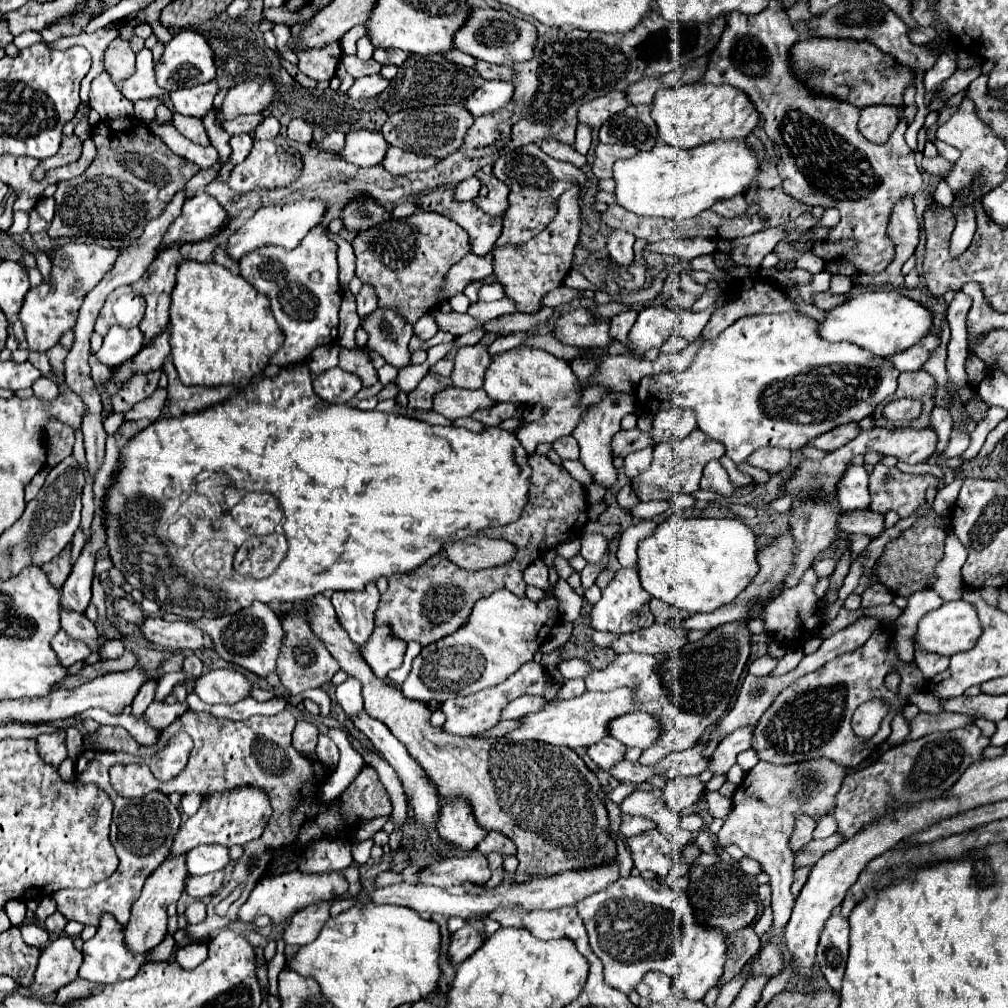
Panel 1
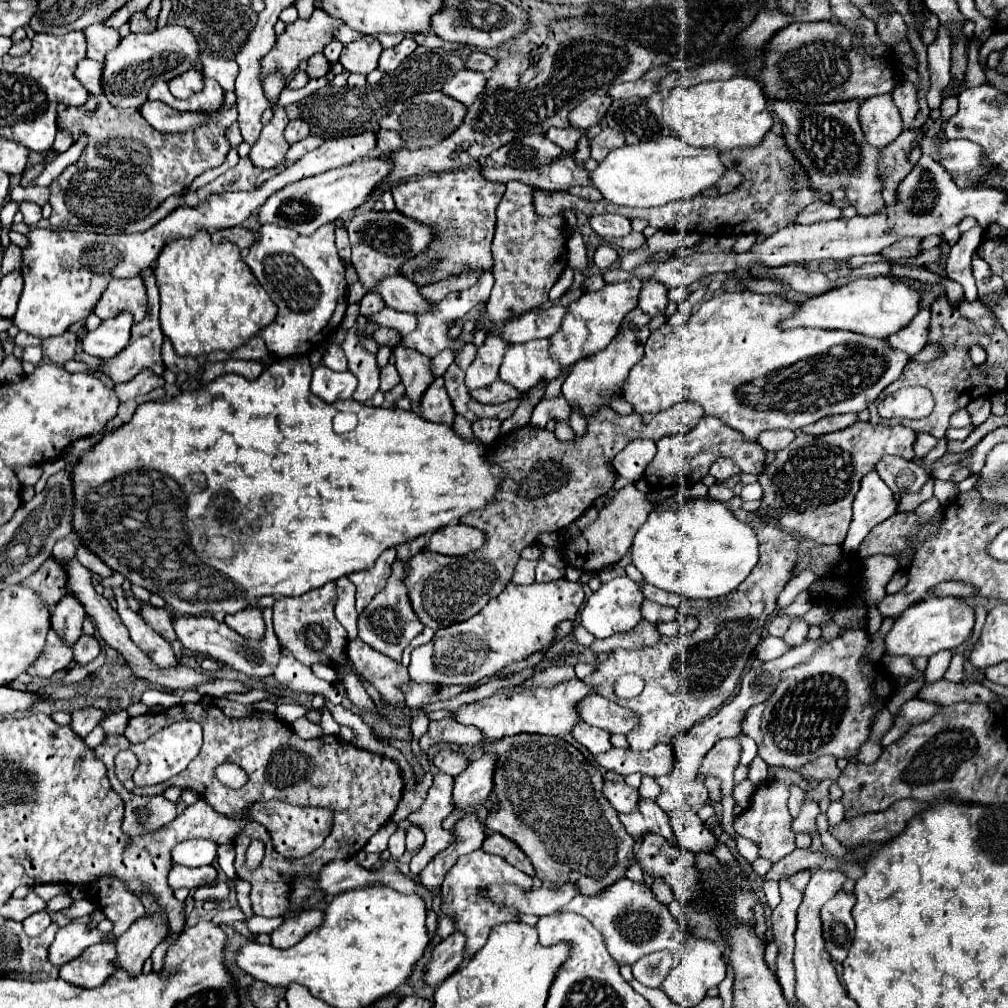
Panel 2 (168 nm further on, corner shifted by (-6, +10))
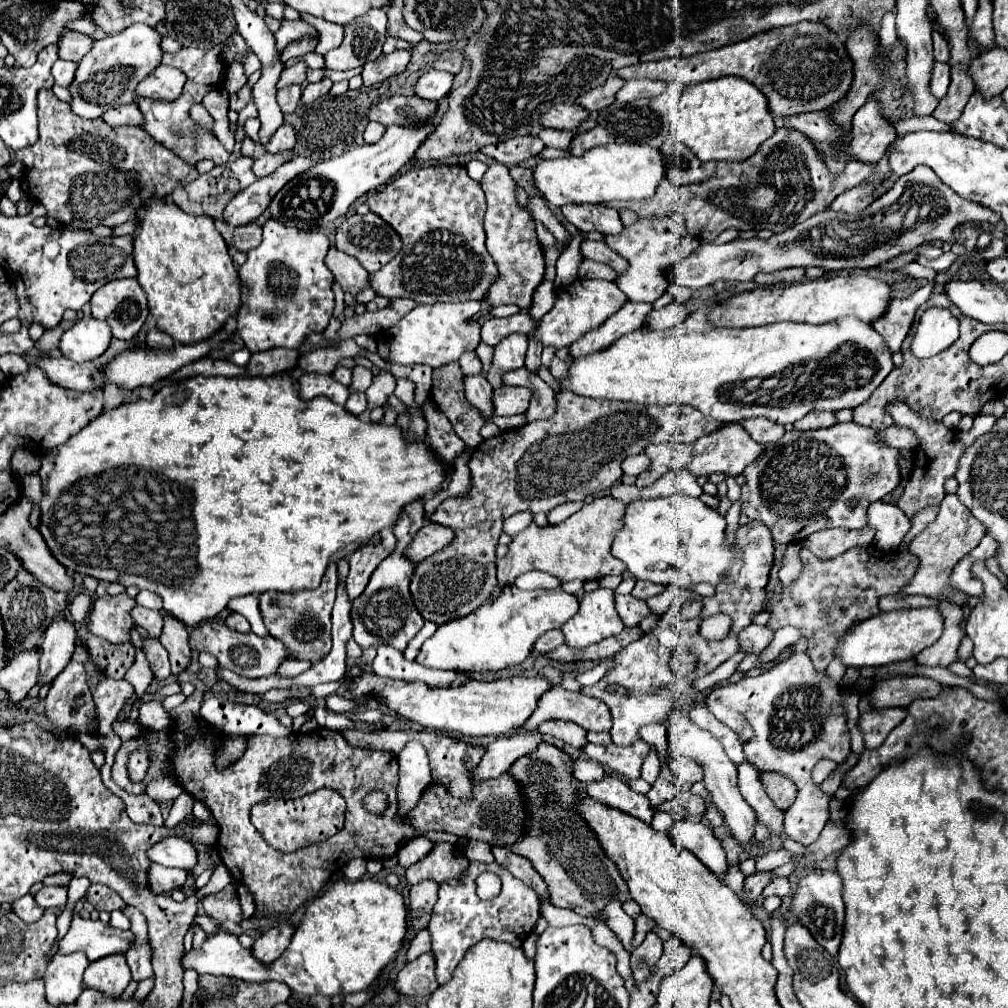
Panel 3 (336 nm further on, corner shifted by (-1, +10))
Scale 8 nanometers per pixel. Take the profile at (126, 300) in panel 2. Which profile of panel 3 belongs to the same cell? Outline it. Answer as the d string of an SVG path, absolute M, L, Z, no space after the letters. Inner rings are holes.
M135 278L111 280L91 296L91 314L109 324L113 338L131 340L149 316L147 296Z

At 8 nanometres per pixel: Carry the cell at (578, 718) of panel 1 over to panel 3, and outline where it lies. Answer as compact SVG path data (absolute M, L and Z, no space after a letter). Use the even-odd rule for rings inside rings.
M363 672L355 680L349 682L347 690L355 700L365 696L373 696L381 700L389 710L399 716L413 720L429 730L453 730L463 736L505 736L513 730L521 728L525 720L535 710L535 704L543 692L551 688L547 680L531 680L531 678L509 678L495 682L477 682L467 680L461 686L453 688L437 688L423 682L401 682L381 678L373 672Z

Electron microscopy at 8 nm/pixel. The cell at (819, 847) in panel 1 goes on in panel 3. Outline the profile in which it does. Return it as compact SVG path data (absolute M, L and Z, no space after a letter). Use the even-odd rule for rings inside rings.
M759 872L759 874L747 876L745 882L743 882L743 896L745 896L745 900L753 906L753 904L757 902L757 898L761 896L763 888L765 888L769 882L771 882L771 872L763 872L763 874Z

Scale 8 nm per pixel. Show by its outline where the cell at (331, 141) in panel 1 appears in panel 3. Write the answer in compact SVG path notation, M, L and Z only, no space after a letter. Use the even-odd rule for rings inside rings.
M283 152L283 154L279 154L279 156L271 156L271 154L257 154L257 158L253 160L253 166L251 166L251 170L253 170L253 174L257 176L257 178L263 178L263 176L269 176L275 168L279 168L283 162L287 162L289 158L293 158L293 152Z

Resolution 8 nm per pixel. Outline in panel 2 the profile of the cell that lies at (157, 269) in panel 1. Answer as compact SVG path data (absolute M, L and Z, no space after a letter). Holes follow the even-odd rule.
M154 264L150 268L146 268L140 276L144 278L146 292L148 292L148 314L146 314L146 318L142 322L134 324L134 328L132 328L132 340L130 340L128 348L124 348L118 356L114 356L110 360L104 360L104 374L110 376L116 384L132 380L142 368L150 368L156 374L162 374L160 348L162 348L162 342L164 342L164 332L160 328L160 292L158 292L156 276L154 276Z

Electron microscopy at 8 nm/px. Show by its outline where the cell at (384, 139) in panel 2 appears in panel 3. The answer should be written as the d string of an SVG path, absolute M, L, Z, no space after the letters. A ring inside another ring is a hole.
M369 122L367 128L365 128L365 134L363 134L363 136L365 136L365 142L367 142L367 144L373 144L375 140L379 140L379 136L383 134L383 128L385 128L385 126L379 124L379 122Z

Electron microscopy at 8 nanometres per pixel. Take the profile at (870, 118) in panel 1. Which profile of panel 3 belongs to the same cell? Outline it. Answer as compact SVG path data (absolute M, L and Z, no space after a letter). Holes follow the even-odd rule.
M869 100L855 112L853 140L849 144L851 156L855 160L865 164L877 164L891 146L891 140L895 138L895 128L881 116L879 104L875 104L875 100Z

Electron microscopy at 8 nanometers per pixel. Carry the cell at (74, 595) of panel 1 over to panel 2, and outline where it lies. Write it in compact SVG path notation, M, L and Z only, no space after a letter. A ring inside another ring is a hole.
M68 592L64 600L60 600L52 608L52 628L60 636L64 636L64 640L70 640L70 644L74 644L82 632L84 616L86 616L84 604L72 592Z

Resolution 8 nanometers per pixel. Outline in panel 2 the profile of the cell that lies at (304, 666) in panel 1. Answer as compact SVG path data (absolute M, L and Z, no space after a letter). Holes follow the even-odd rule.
M328 582L318 590L310 590L296 598L278 598L274 604L274 632L282 644L298 662L304 666L312 666L316 662L328 666L344 666L348 660L344 656L344 648L348 644L346 630L334 616L336 604L336 586Z

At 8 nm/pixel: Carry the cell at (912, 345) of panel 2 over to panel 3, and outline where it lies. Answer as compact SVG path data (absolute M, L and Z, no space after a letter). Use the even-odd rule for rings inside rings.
M927 284L927 286L919 288L913 296L909 296L905 300L893 298L889 302L885 314L871 322L871 326L885 338L891 352L901 350L901 342L905 340L905 336L907 336L907 332L909 332L909 328L913 324L915 310L929 300L931 290L933 290L933 284Z

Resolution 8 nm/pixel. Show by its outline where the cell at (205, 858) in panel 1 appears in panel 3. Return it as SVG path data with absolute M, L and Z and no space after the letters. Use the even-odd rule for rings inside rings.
M165 836L147 850L147 858L161 866L191 870L197 864L197 850L181 836Z

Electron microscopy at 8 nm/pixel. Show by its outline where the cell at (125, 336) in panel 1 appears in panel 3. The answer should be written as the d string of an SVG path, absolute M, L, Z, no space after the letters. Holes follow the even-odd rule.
M77 320L67 328L59 340L59 350L73 362L87 362L99 358L111 344L111 330L103 320Z

